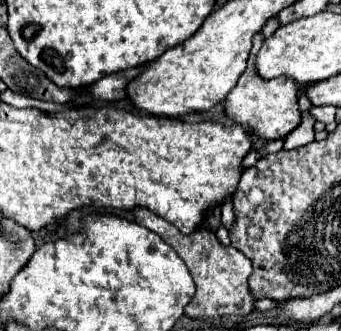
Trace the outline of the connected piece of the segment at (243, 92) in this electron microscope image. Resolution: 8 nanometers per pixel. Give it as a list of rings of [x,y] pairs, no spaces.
[[[262,31],[256,33],[254,37],[254,47],[248,57],[248,67],[240,75],[238,85],[228,93],[224,101],[224,115],[238,125],[242,125],[248,133],[258,135],[260,139],[274,141],[286,137],[290,131],[294,131],[300,125],[300,109],[298,109],[298,91],[296,91],[296,81],[288,77],[278,77],[278,79],[262,79],[256,73],[256,53],[260,51],[264,37]]]

